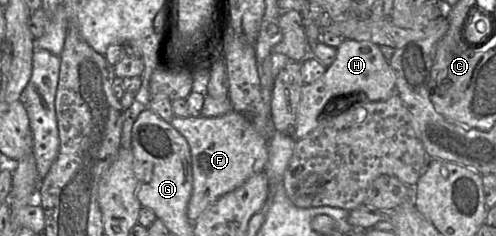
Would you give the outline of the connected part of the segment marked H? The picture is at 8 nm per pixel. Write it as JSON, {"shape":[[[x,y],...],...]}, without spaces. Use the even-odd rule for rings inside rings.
{"shape":[[[343,40],[337,48],[335,60],[323,76],[313,83],[304,84],[297,108],[294,137],[300,140],[318,126],[318,118],[328,108],[329,101],[342,100],[350,94],[355,95],[355,100],[379,101],[395,93],[395,76],[380,46],[367,41]]]}

